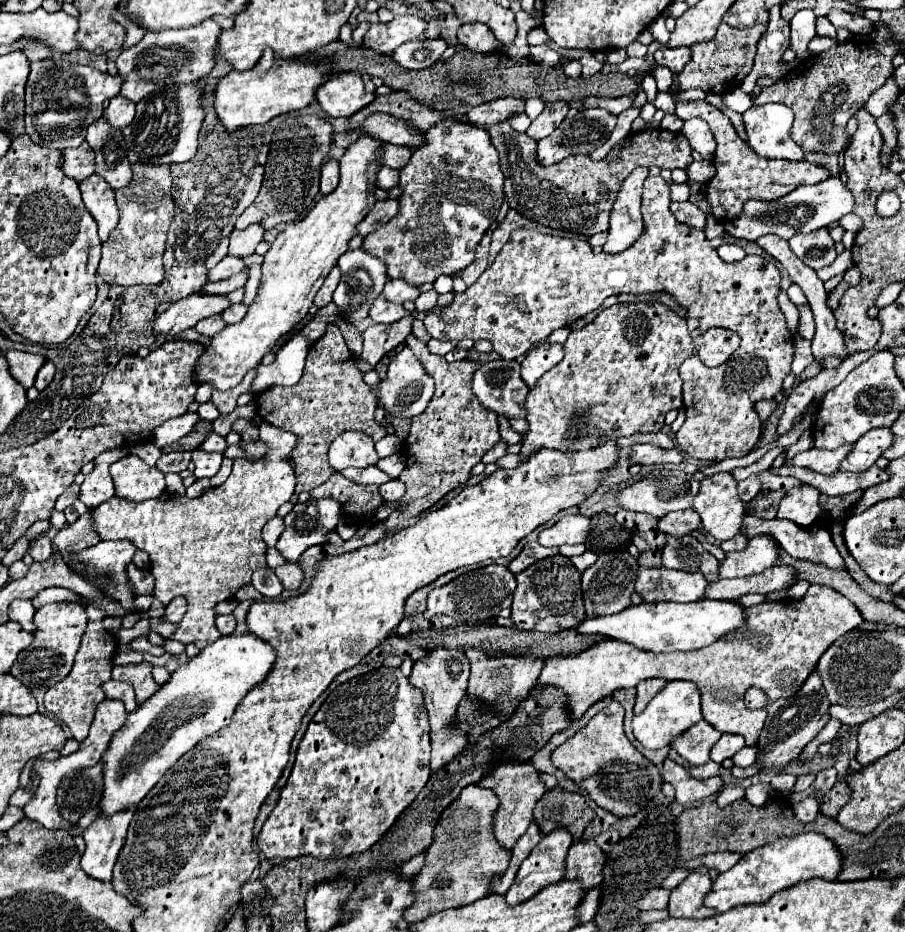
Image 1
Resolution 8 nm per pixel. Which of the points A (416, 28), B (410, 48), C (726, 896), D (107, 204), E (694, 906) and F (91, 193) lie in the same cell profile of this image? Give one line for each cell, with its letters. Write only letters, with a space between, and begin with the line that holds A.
A
B
C
D F
E

